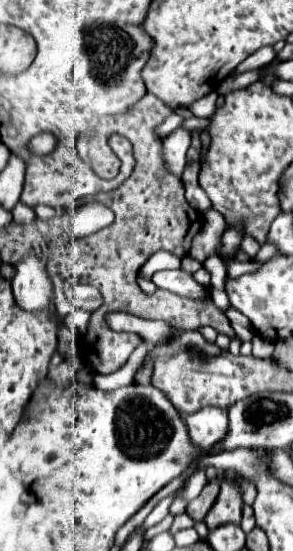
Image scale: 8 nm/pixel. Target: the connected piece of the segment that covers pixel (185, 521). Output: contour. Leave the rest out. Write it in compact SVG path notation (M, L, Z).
M178 514L178 516L174 516L174 522L172 522L172 526L170 526L170 534L176 534L178 530L182 530L182 528L192 528L194 526L194 520L188 516L188 514Z

